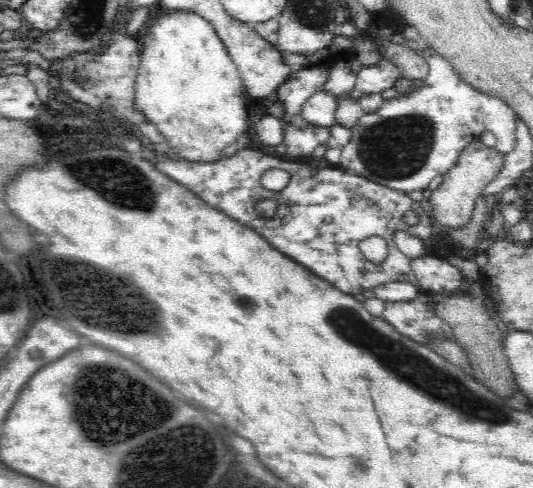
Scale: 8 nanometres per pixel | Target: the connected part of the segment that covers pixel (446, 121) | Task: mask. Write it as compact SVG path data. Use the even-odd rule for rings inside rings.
M423 46L421 51L428 63L428 74L423 81L416 82L416 88L399 94L394 98L384 100L375 113L363 115L352 127L351 141L343 147L338 167L357 174L369 181L403 193L425 191L437 177L447 175L466 145L479 140L483 133L490 131L496 139L496 148L508 157L515 145L515 120L516 114L509 104L497 94L483 93L475 89L468 82L455 73L453 66L438 54L433 48Z

